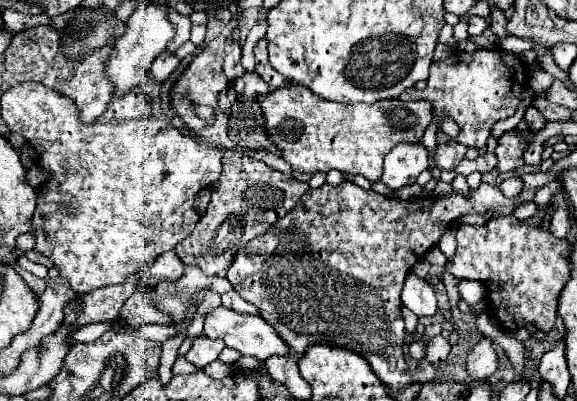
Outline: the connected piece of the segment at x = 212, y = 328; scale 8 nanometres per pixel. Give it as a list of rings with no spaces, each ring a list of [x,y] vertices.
[[[217,307],[205,319],[205,333],[209,339],[219,339],[229,349],[235,349],[241,355],[249,355],[261,361],[269,359],[271,355],[289,355],[289,347],[285,345],[285,341],[281,341],[277,331],[267,321],[263,321],[259,315],[239,315],[233,309]]]

